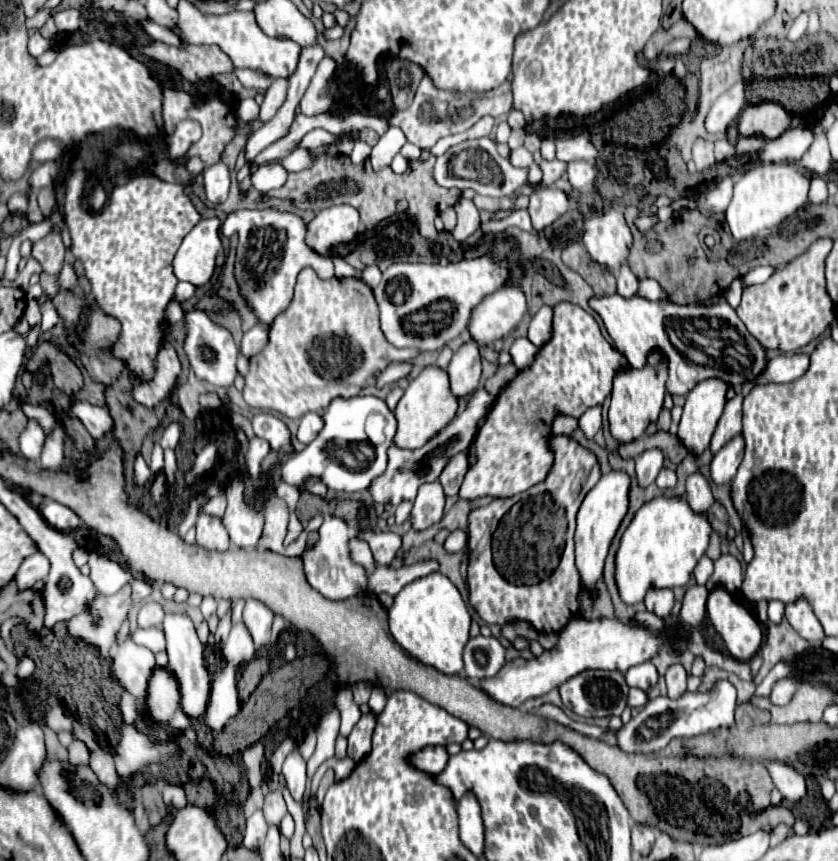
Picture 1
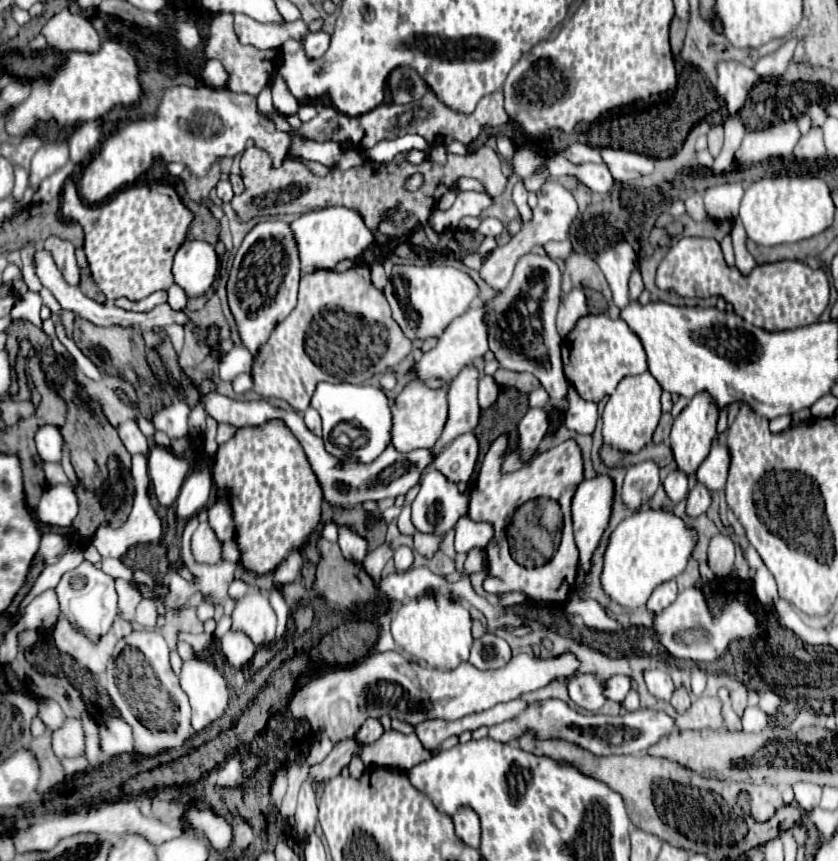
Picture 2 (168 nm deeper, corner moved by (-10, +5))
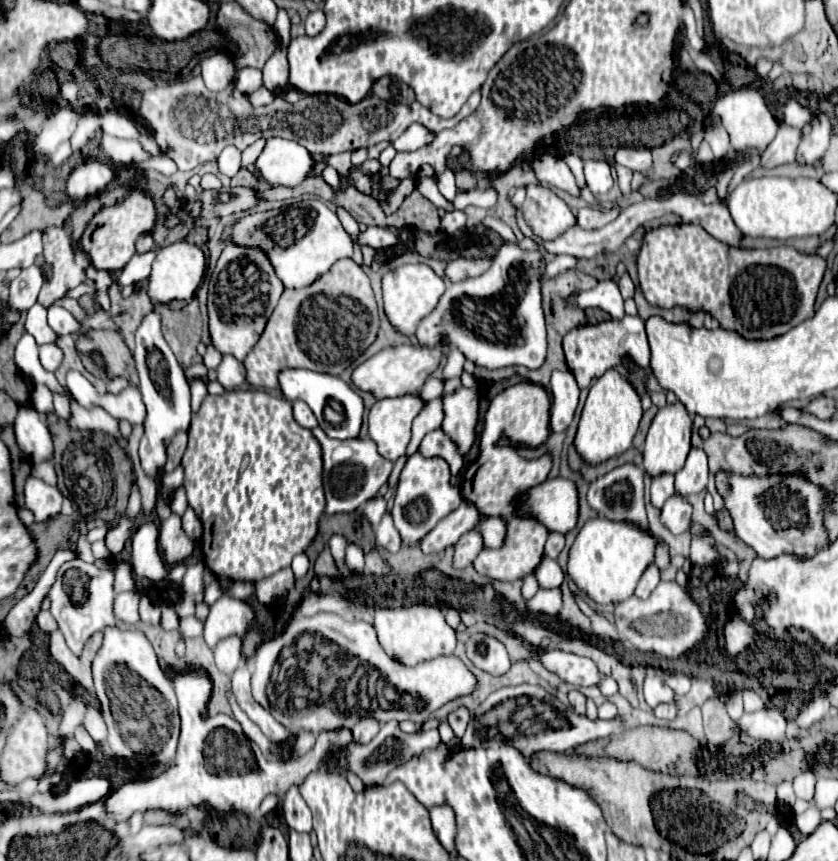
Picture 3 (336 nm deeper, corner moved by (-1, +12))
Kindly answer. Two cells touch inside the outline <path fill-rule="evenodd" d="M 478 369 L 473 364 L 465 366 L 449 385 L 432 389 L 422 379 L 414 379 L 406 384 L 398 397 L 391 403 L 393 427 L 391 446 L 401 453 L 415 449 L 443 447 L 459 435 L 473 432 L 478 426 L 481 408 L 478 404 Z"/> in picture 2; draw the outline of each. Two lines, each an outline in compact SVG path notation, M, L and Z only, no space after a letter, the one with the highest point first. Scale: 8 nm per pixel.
M473 364L465 366L447 385L448 415L442 435L434 445L435 450L443 447L459 435L473 432L478 426L481 408L478 404L478 369Z
M414 379L406 384L396 399L391 403L393 427L391 428L391 446L401 453L415 449L434 448L440 439L448 415L448 389L426 386L422 379Z

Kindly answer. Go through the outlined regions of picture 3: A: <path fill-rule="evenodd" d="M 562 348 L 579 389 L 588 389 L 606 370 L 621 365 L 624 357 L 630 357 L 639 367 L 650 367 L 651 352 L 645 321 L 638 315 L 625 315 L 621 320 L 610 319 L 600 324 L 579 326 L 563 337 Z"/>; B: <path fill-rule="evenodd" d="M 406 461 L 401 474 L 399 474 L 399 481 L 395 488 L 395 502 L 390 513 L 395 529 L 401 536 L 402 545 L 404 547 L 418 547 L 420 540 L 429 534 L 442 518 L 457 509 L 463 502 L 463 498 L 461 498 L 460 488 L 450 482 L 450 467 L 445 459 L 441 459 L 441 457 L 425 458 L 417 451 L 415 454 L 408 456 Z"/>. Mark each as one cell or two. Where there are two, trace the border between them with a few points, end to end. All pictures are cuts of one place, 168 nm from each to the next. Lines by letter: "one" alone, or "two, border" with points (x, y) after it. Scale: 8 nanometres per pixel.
A: one
B: one

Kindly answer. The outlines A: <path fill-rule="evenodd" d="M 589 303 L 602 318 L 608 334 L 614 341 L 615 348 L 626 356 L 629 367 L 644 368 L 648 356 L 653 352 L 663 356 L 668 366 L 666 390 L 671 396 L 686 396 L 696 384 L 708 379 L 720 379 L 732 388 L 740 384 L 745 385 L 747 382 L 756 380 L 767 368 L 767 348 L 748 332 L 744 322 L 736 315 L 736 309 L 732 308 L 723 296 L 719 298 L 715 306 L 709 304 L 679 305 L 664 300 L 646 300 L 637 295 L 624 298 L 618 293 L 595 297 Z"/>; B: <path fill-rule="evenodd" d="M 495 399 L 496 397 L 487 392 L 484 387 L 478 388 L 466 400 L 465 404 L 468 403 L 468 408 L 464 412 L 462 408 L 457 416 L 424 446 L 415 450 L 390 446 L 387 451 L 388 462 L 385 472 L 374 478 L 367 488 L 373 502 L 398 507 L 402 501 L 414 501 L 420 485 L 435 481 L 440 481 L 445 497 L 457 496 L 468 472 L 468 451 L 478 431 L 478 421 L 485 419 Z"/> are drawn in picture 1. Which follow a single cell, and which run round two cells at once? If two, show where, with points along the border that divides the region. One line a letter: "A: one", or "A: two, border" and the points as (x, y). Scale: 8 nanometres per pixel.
A: one
B: two, border (467, 452), (457, 452), (443, 466), (438, 476), (439, 480)

